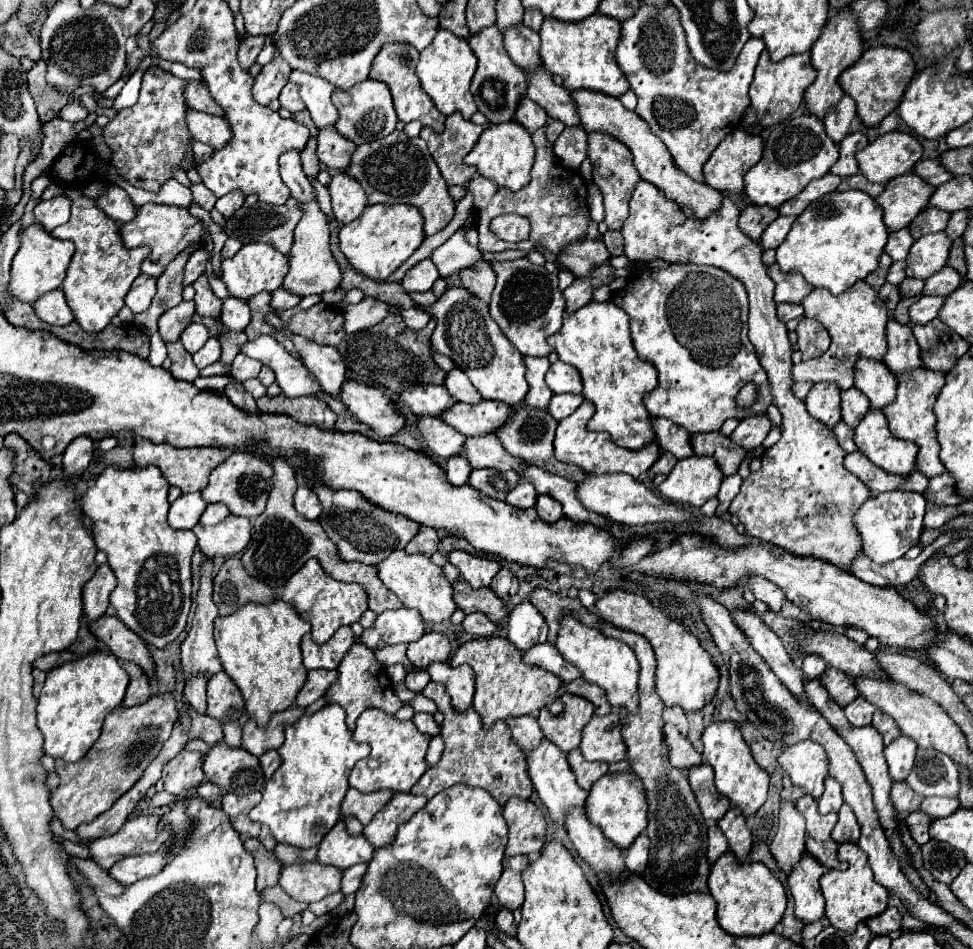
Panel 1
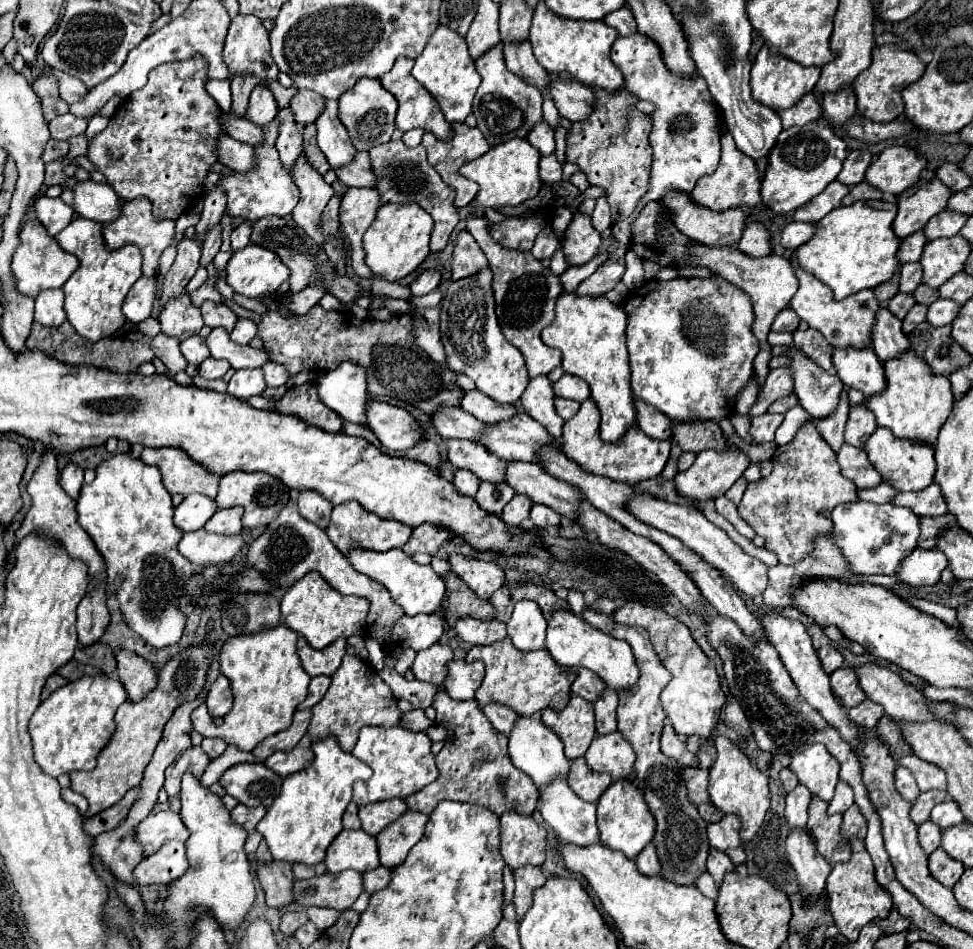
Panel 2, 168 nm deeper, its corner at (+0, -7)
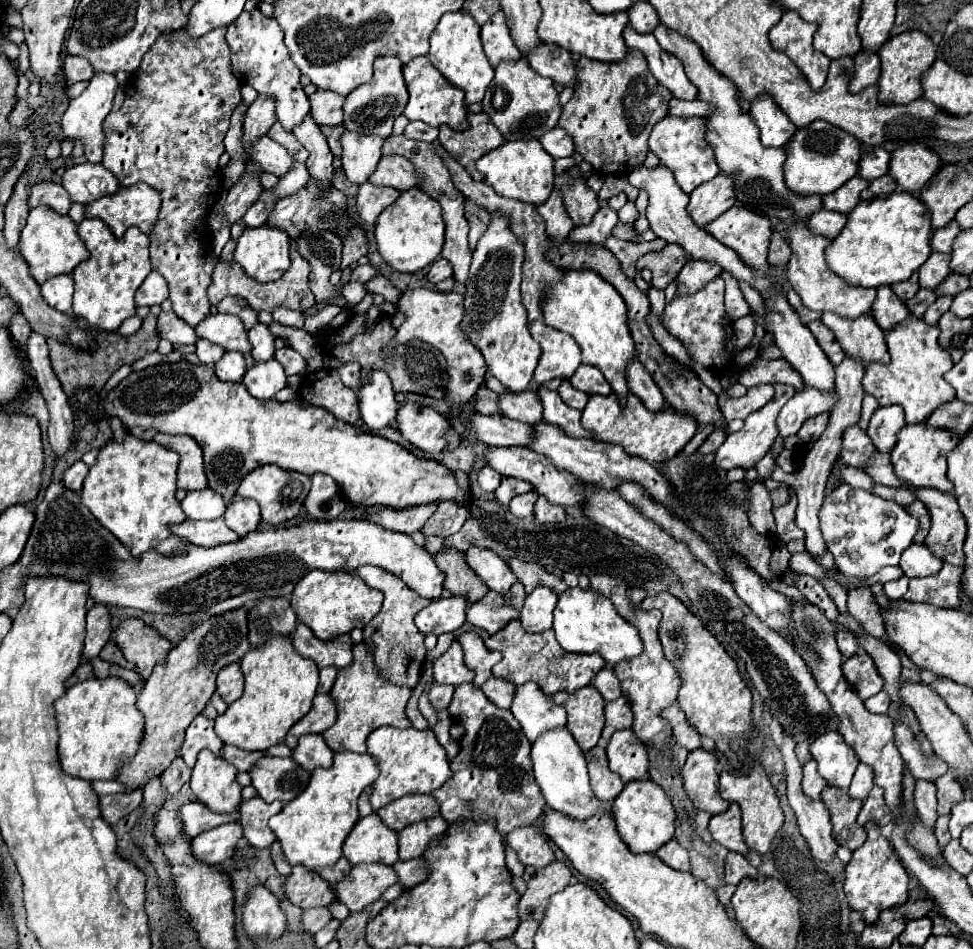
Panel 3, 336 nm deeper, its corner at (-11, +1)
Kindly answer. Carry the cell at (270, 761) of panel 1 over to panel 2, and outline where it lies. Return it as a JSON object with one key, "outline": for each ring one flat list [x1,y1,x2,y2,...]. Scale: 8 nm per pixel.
{"outline":[[306,733,297,743,295,749,291,751,277,751,271,757,267,757,265,765,273,771,277,771,281,777,287,777,291,773,303,771,305,767,309,767,309,763,313,761,313,751,311,751,312,741,309,739,309,734]]}

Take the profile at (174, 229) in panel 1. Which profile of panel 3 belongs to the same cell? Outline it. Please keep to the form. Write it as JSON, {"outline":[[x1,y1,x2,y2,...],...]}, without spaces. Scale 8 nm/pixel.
{"outline":[[146,183,120,187,116,195,108,195,86,205,86,217,102,219,120,239,128,227,136,225,146,235,152,233,160,213,160,193]]}

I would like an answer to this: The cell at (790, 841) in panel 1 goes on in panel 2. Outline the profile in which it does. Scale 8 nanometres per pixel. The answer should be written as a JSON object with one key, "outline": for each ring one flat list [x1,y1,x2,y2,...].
{"outline":[[797,785,791,793,787,793,785,817,791,827,805,827,807,823,807,807,811,803,811,793,805,785]]}

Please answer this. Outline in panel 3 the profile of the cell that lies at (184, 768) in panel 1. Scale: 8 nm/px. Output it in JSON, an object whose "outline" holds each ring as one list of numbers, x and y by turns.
{"outline":[[198,715,186,729,186,737,180,749,180,757,192,769,196,763,196,755,202,749,210,749,214,755,222,755,222,741,214,733,214,721]]}

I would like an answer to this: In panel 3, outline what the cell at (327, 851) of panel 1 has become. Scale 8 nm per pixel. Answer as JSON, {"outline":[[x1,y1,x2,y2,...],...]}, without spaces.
{"outline":[[376,813,362,817,350,835,344,841,344,857,362,857,348,859,352,865,380,861,384,865,394,865,398,861,398,833,388,829]]}

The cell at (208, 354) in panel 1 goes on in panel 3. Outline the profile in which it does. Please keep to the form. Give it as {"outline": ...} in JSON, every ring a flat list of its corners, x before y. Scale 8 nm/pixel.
{"outline":[[232,351,232,353,224,353,220,361,214,363,214,371,222,381,232,381,238,383,244,377,246,371,246,359,244,355]]}

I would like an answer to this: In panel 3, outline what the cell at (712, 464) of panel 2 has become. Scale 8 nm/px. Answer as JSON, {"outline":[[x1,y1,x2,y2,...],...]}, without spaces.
{"outline":[[774,385,776,389,776,395,770,403,766,403,762,409,758,409,756,413,748,415,746,421,744,421,744,427,738,431,738,433,730,433,726,437,726,441,718,447,716,451,716,457,714,457,714,463,716,467,724,469,724,471,730,471,730,469,752,469,770,449,770,445,774,443,774,439,778,437,778,429,776,429,776,417,780,413,780,409,786,405,786,401,796,393,794,387,788,387,788,385]]}

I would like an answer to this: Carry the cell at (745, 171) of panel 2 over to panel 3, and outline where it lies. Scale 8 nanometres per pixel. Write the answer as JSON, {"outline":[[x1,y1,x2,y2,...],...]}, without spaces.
{"outline":[[736,173,732,175,716,175,712,181,696,187,690,193,690,203,688,203,688,213,694,219,696,225,704,227,704,223,710,223,736,203,736,193,734,193,734,181]]}

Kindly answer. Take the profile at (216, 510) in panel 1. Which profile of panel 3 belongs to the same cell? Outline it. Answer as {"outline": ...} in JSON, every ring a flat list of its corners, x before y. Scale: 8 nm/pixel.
{"outline":[[234,499,224,513,226,525,240,537,252,533,260,523,260,507,254,499]]}

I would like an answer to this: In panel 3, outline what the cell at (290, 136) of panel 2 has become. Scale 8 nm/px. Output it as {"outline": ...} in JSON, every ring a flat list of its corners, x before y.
{"outline":[[260,9,242,11,242,15,228,27,226,41,232,57,232,71,240,83,252,85,258,93,272,95,276,99,276,117,286,131,300,125,310,115,310,101,300,85,300,71,292,63,284,45,284,35,274,17,266,17]]}

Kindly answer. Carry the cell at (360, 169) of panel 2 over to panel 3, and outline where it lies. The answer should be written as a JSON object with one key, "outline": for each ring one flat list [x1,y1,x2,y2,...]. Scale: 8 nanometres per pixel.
{"outline":[[382,155,376,171,368,177,368,183,372,185,388,185,398,191,406,191,416,187,414,177,414,165,404,157,394,155]]}

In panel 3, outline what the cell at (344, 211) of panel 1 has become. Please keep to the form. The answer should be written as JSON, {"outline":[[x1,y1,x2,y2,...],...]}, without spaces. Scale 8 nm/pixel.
{"outline":[[362,183,356,195,356,211,360,219,368,225,374,225,378,215,398,199,400,191,392,187,376,187,370,183]]}

